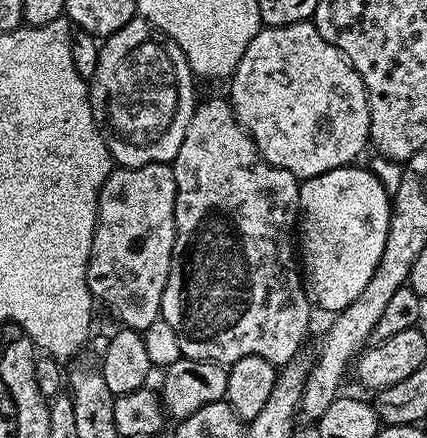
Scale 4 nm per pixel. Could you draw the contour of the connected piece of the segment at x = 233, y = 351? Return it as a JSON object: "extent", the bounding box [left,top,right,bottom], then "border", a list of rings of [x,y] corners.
{"extent":[160,99,312,366],"border":[[[229,99],[222,100],[206,100],[197,105],[192,114],[192,118],[188,122],[188,130],[184,130],[184,142],[180,142],[180,150],[176,154],[176,158],[172,162],[174,169],[174,177],[176,178],[176,206],[174,207],[174,249],[172,250],[172,258],[170,259],[170,269],[168,270],[168,282],[164,286],[164,294],[162,295],[162,315],[160,319],[168,322],[168,326],[172,326],[172,330],[176,330],[176,338],[180,338],[180,350],[183,357],[187,360],[211,360],[213,364],[221,364],[229,366],[235,364],[240,358],[248,358],[249,356],[259,356],[260,358],[268,358],[268,362],[272,362],[275,366],[285,366],[299,355],[298,352],[302,348],[302,343],[306,340],[306,331],[310,328],[310,311],[312,305],[310,299],[306,296],[304,281],[300,275],[300,264],[296,259],[296,225],[300,220],[298,211],[298,185],[299,177],[292,175],[288,170],[284,170],[280,166],[272,166],[258,152],[258,147],[254,145],[254,139],[248,135],[246,128],[234,116],[234,108],[230,105]]]}

